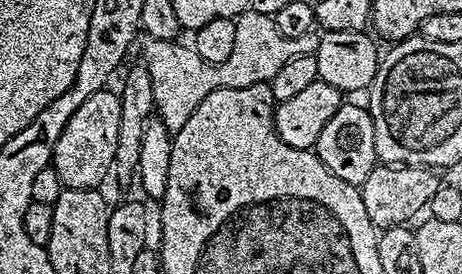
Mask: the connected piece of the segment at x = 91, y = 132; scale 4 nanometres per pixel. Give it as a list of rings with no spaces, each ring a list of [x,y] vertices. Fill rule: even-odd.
[[[111,88],[99,89],[74,115],[70,123],[62,127],[58,143],[54,143],[51,166],[55,169],[61,186],[65,189],[95,189],[103,186],[108,168],[113,168],[118,151],[118,115],[122,115],[120,94]]]

